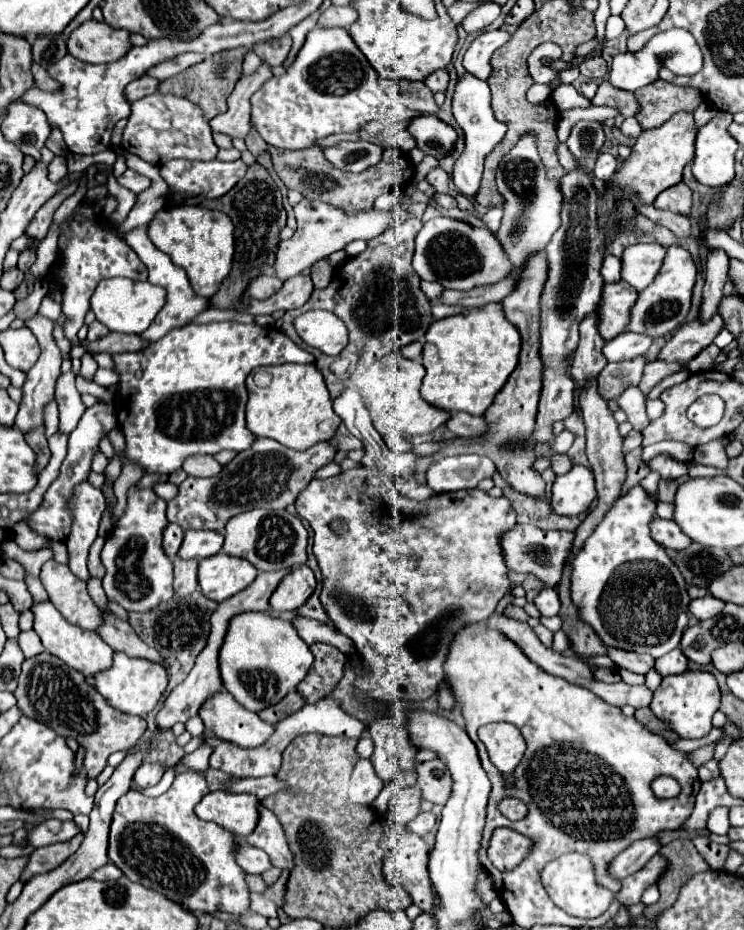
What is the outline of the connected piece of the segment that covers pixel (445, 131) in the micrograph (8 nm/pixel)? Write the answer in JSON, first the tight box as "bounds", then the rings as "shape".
{"bounds":[407,115,457,159],"shape":[[[419,115],[413,117],[407,125],[407,131],[413,135],[417,147],[423,153],[429,153],[437,159],[449,155],[457,141],[457,133],[451,125],[437,119],[437,115]]]}

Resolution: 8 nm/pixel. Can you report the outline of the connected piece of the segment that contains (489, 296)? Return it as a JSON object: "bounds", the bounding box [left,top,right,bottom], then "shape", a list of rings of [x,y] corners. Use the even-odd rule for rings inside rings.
{"bounds":[441,275,519,307],"shape":[[[507,275],[499,283],[493,285],[483,285],[475,287],[469,291],[451,291],[445,289],[441,295],[441,303],[447,305],[463,305],[463,307],[485,307],[489,303],[501,303],[509,293],[515,291],[519,277],[517,275]]]}

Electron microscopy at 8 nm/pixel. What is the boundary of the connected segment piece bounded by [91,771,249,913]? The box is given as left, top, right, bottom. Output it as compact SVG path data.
M199 771L179 773L169 791L159 797L147 797L135 789L125 793L117 801L111 823L109 859L113 863L95 869L91 879L109 881L125 873L131 881L181 903L189 911L245 913L249 909L247 873L235 861L241 839L217 823L201 821L193 811L207 793L207 779Z

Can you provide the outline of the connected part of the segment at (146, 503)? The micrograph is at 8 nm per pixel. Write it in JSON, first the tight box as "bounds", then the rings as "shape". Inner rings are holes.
{"bounds":[101,487,173,611],"shape":[[[131,487],[127,491],[127,507],[101,551],[101,561],[107,569],[103,589],[107,597],[119,603],[125,611],[149,611],[173,597],[173,563],[161,547],[163,531],[169,525],[165,509],[167,503],[159,499],[153,489]]]}

